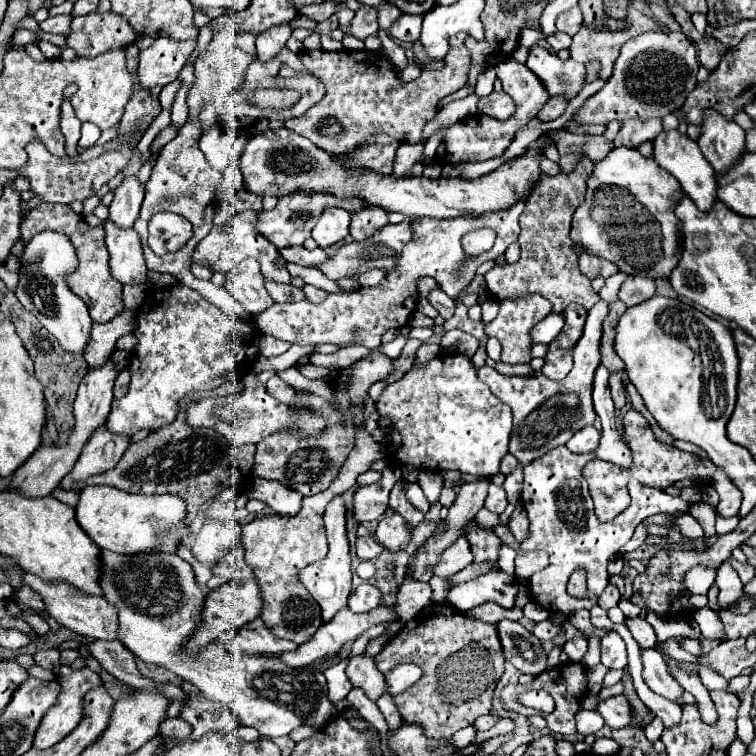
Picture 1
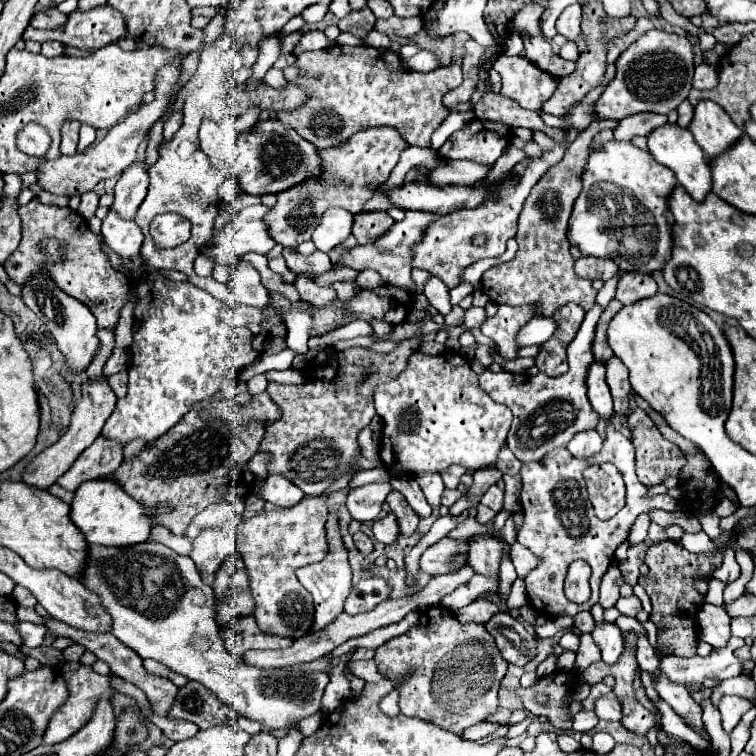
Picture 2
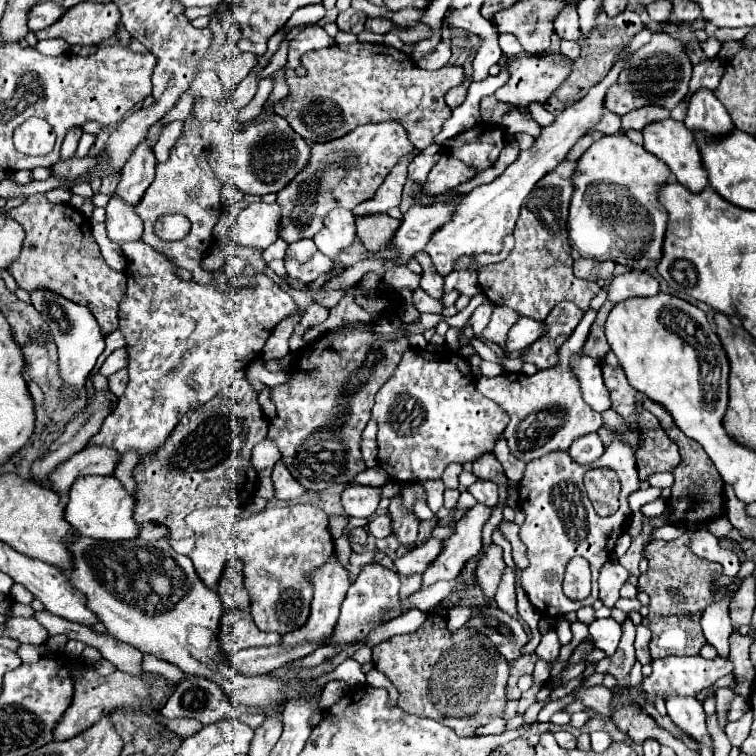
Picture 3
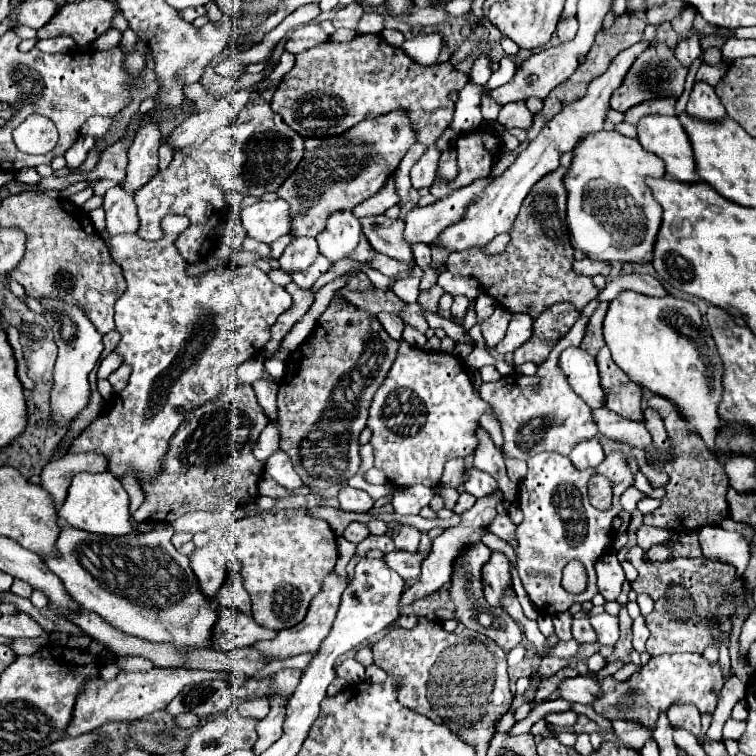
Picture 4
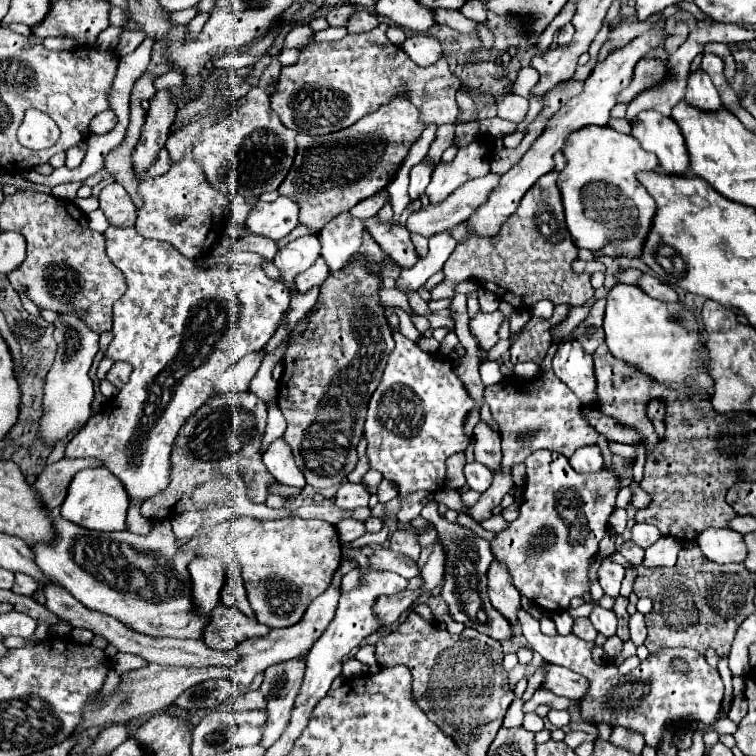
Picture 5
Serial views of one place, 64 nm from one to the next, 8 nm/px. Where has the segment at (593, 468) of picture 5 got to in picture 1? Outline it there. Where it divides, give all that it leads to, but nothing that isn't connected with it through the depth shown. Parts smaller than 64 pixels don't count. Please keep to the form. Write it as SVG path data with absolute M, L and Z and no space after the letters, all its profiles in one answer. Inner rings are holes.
M586 426L586 428L578 430L566 442L566 446L568 446L568 450L572 450L576 454L586 454L586 452L592 452L598 446L598 440L600 440L600 432L594 426Z

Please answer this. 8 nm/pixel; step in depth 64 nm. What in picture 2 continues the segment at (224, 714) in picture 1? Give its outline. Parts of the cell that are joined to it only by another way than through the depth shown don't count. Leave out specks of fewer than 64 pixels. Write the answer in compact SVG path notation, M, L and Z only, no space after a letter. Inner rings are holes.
M188 682L184 688L180 688L176 702L170 710L170 718L194 722L200 730L206 730L216 724L234 726L238 714L232 708L226 708L226 704L214 700L214 696L210 696L210 692L202 688L202 684Z

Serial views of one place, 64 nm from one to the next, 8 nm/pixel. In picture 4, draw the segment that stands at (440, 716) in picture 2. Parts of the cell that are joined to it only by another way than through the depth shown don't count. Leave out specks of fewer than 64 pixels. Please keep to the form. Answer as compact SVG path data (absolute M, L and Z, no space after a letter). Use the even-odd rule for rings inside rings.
M420 618L412 630L390 630L372 646L372 652L374 664L398 680L402 706L446 724L456 736L486 754L494 724L500 718L498 712L508 712L512 702L506 654L494 640L466 628L460 634L452 634L438 620Z

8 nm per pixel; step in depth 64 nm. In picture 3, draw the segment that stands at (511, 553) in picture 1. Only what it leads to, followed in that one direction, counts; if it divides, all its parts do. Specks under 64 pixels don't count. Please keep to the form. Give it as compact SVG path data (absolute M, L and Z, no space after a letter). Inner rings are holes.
M504 568L502 572L502 584L498 584L498 590L496 590L496 604L500 610L508 612L510 616L516 616L518 618L518 612L516 612L516 592L514 592L514 580L516 580L516 570L514 568Z

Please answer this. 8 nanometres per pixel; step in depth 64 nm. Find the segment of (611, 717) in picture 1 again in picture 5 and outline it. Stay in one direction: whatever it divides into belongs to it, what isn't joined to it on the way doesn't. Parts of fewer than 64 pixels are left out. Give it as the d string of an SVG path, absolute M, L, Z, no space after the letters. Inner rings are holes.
M546 664L546 680L544 686L548 690L552 690L558 696L570 698L570 700L582 700L588 692L588 680L564 666L556 666L556 664Z

